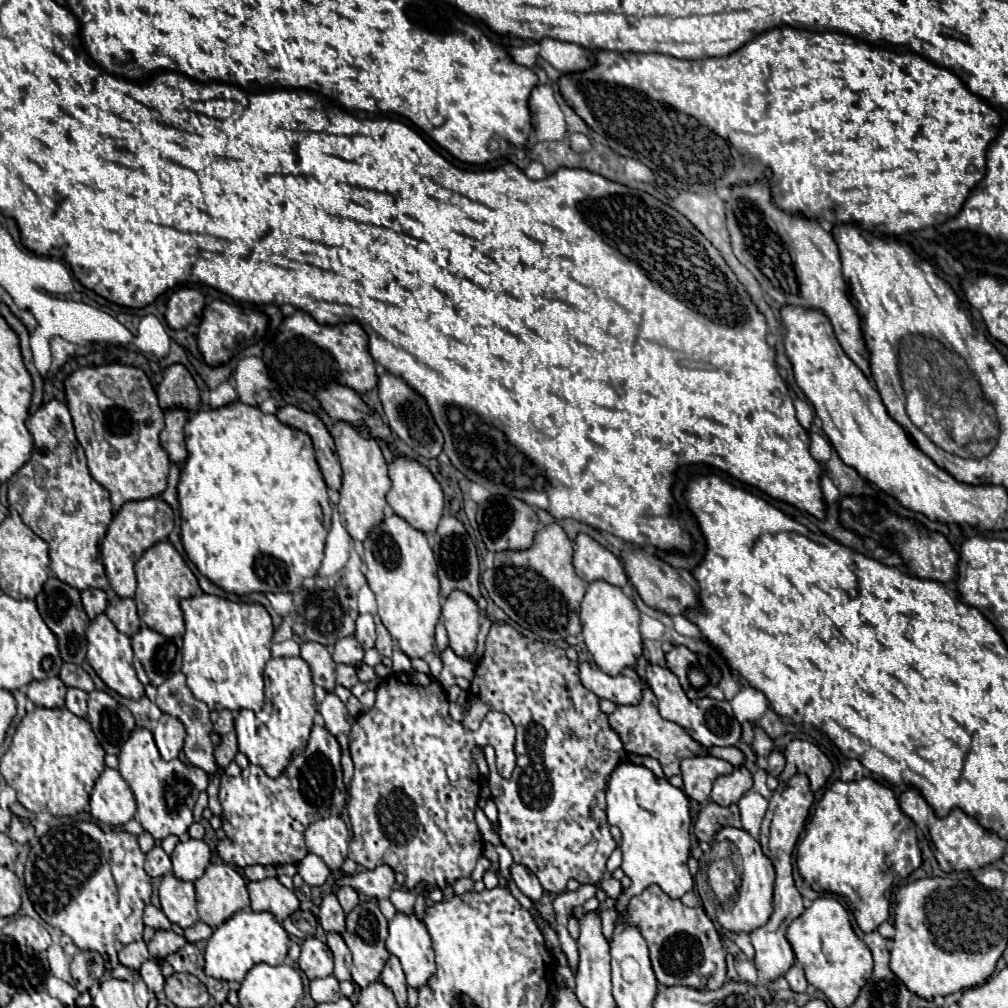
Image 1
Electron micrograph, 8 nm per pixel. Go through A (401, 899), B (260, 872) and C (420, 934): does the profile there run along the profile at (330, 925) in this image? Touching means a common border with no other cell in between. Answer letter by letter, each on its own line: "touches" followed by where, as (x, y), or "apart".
A: apart
B: apart
C: apart

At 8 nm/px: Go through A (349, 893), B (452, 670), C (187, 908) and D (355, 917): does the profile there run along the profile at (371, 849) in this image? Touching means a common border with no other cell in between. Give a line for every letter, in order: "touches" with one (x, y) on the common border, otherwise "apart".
A: apart
B: touches (441, 684)
C: apart
D: apart

